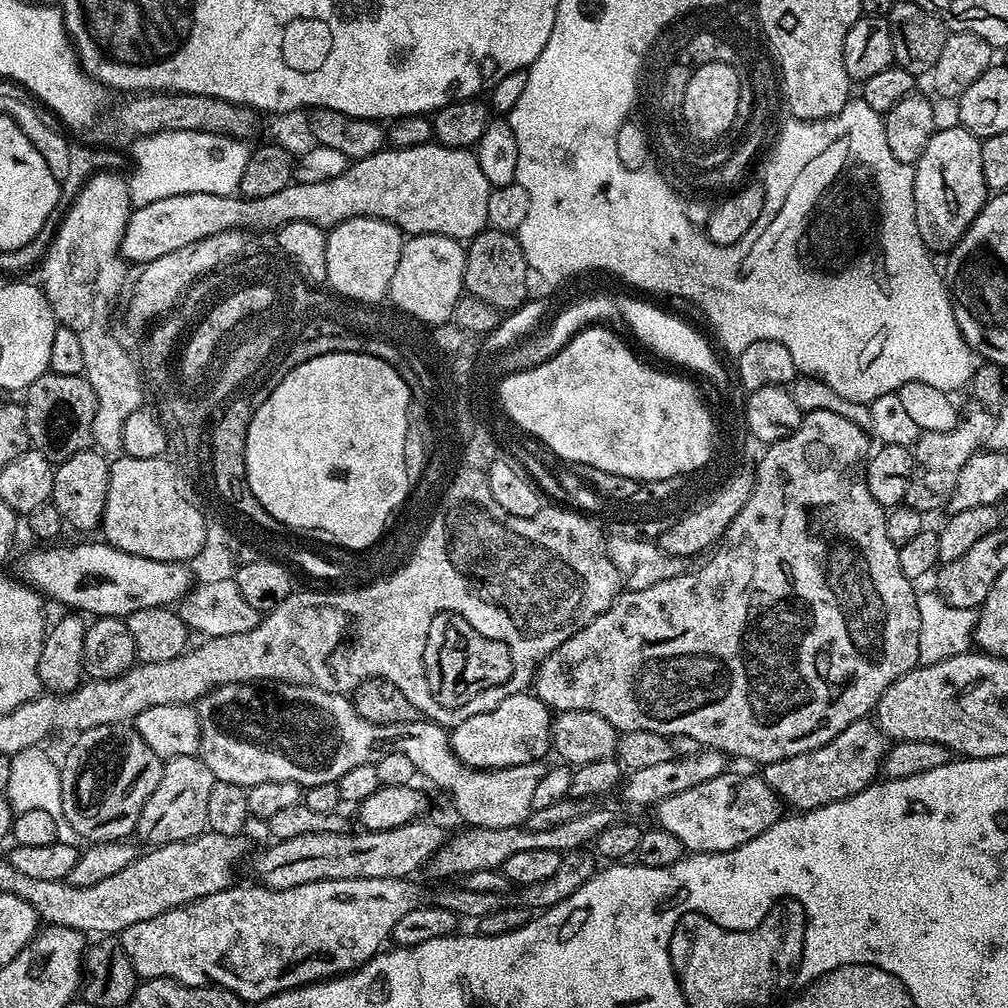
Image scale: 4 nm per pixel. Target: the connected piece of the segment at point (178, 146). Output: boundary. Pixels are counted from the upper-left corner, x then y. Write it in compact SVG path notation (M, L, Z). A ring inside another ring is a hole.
M159 132L153 136L144 136L142 139L135 141L131 145L132 160L136 163L136 173L130 176L128 180L128 191L132 194L133 205L139 206L149 204L150 202L158 202L158 198L170 198L174 194L222 194L223 196L233 195L239 189L242 182L243 166L246 159L246 150L241 143L226 142L225 137L214 132Z

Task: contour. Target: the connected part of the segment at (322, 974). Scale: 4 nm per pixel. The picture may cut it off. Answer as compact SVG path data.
M354 878L319 880L293 888L233 886L181 908L166 910L158 918L134 922L134 926L119 933L118 939L137 977L178 980L193 986L211 982L230 989L245 1002L255 1002L347 974L372 959L385 947L384 939L391 937L398 918L425 903L424 892L416 882L412 878Z

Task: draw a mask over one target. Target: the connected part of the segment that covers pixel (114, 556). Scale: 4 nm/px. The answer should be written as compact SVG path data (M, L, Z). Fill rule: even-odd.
M107 542L100 544L72 544L69 548L40 546L37 552L28 552L20 564L19 579L33 587L49 601L57 600L65 604L65 609L87 614L92 618L101 616L119 616L127 618L134 610L162 608L175 605L183 600L184 595L194 587L192 572L183 560L178 562L158 562L154 558L142 558L138 554L126 554L120 548Z

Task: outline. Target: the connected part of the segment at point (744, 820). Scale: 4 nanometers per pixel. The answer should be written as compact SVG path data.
M726 770L718 778L710 778L682 794L674 794L655 805L655 823L670 830L678 842L692 854L729 852L770 830L782 818L782 801L765 782L763 775L743 776Z

